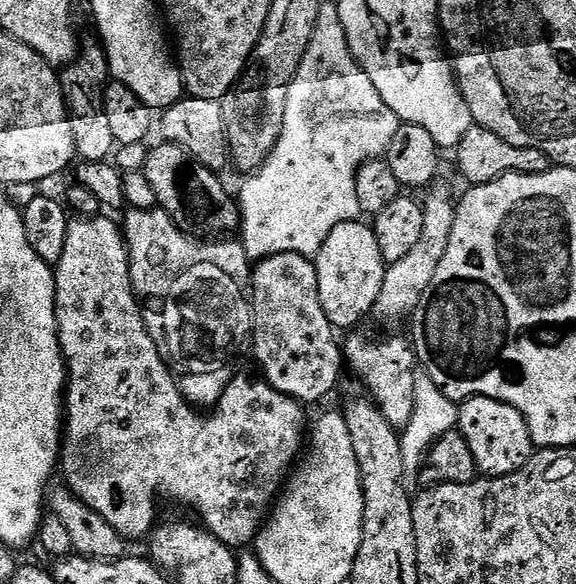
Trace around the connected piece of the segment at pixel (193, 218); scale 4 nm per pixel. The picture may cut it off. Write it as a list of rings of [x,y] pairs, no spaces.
[[[162,141],[148,151],[144,172],[155,188],[157,206],[173,218],[176,225],[194,236],[217,236],[220,230],[236,231],[239,226],[239,206],[229,199],[225,186],[214,171],[192,158],[183,147]]]

